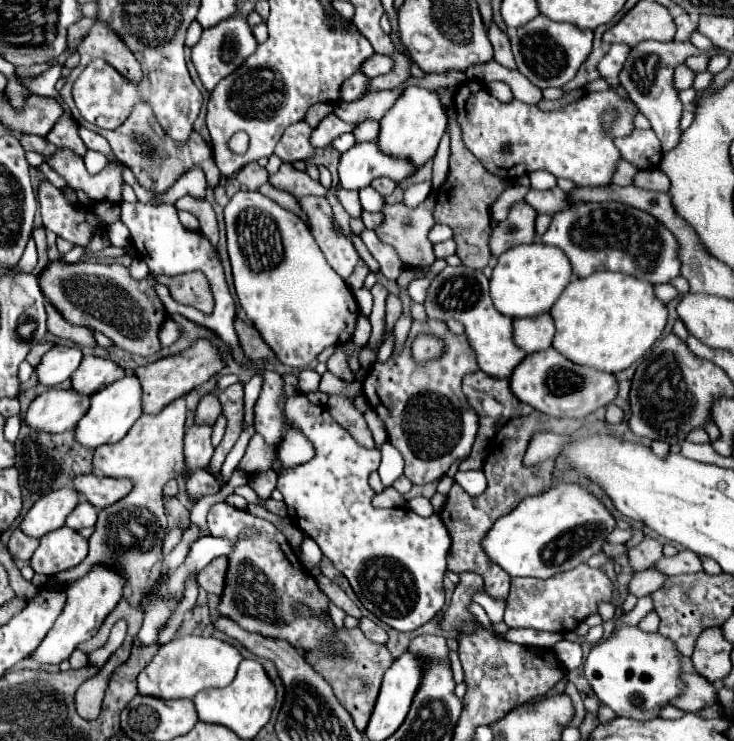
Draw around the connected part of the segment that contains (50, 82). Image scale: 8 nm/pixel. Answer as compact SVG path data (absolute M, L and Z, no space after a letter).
M54 64L49 70L43 74L33 77L31 79L18 78L18 82L32 94L54 97L60 101L62 107L64 107L65 113L71 116L70 110L66 107L62 101L58 91L55 88L57 81L61 77L61 71L64 68L64 64Z

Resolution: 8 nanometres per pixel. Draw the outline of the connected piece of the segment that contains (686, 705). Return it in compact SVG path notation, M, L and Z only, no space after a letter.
M690 673L690 675L682 675L682 679L686 681L686 691L672 701L674 707L688 713L698 713L700 709L718 703L716 687L710 681L704 681L702 675Z

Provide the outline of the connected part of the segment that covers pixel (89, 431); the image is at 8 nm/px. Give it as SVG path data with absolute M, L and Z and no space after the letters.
M126 375L124 379L114 381L112 385L104 387L102 391L98 391L90 397L90 407L84 413L84 417L78 421L76 431L74 431L74 439L80 445L86 445L90 449L96 449L96 447L108 445L108 443L118 443L140 415L142 415L140 383L134 375Z

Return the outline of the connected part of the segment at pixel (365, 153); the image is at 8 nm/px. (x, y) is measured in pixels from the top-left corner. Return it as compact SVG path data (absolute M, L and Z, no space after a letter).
M376 141L370 143L356 143L340 157L338 177L342 189L360 191L368 187L378 177L390 177L394 181L402 181L414 173L410 161L386 157Z

